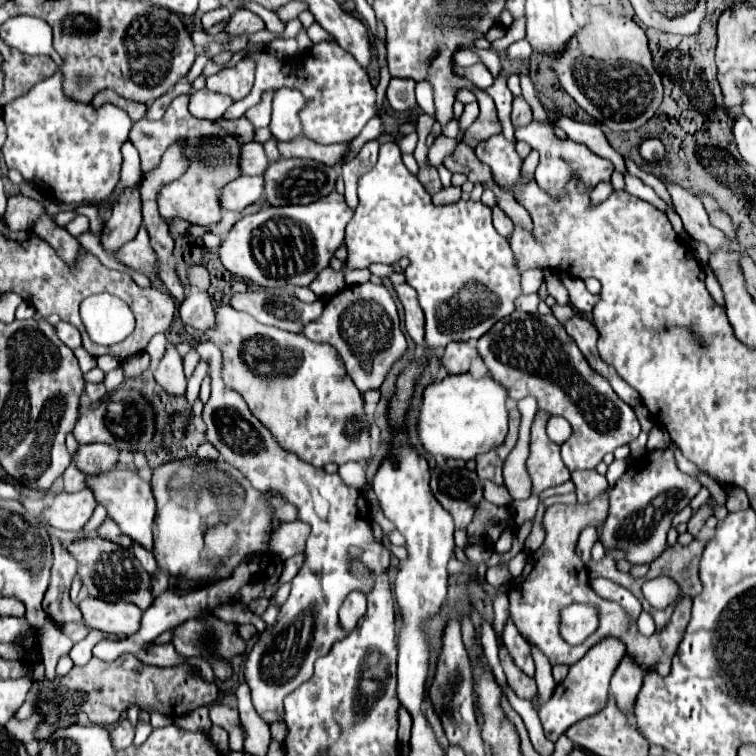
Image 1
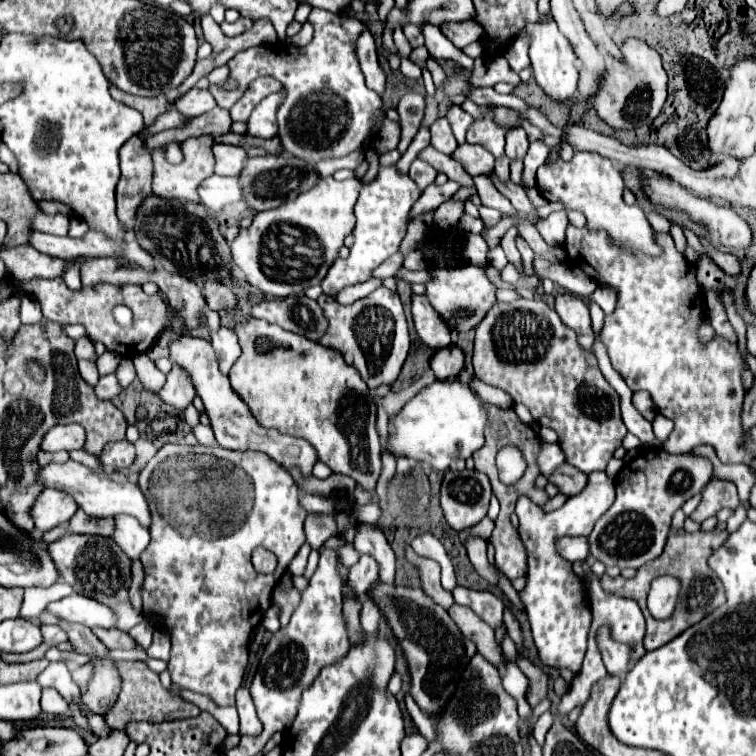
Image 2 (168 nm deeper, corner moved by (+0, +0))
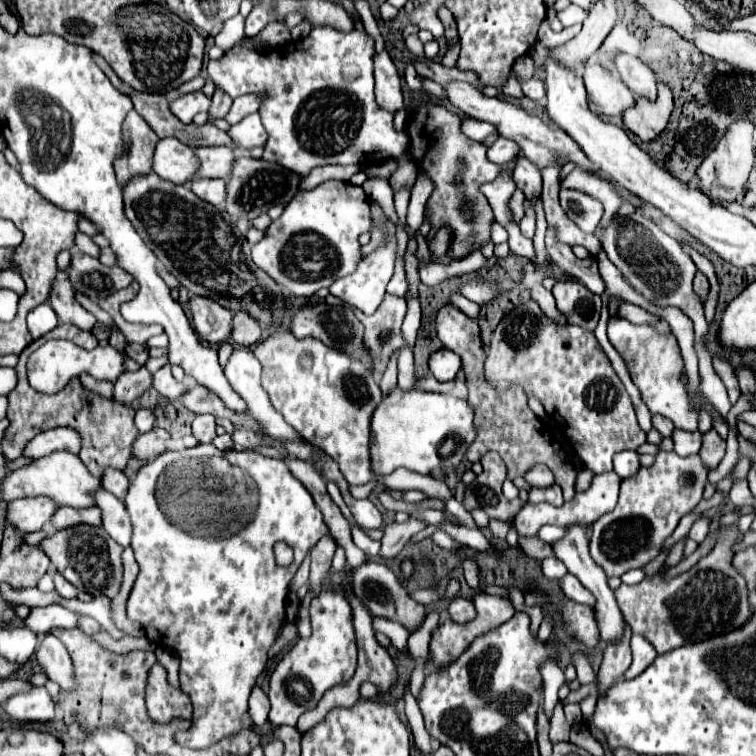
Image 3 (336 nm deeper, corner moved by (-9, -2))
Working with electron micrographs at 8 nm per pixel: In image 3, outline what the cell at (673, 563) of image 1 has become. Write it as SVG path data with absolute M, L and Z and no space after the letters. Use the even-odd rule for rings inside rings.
M729 524L727 538L719 538L711 554L701 558L689 572L679 574L675 580L663 582L663 570L659 570L651 580L645 578L635 586L621 584L615 590L615 598L633 634L641 634L651 642L657 654L667 654L675 648L697 644L705 638L727 634L729 630L743 626L743 622L753 616L753 608L749 606L745 578L741 578L739 570L733 566L733 546L741 540L743 534L737 530L737 524Z

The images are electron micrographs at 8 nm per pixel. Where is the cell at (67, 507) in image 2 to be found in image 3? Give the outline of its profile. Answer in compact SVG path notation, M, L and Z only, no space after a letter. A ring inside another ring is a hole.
M21 498L7 504L5 524L11 524L17 532L37 532L59 508L51 498Z

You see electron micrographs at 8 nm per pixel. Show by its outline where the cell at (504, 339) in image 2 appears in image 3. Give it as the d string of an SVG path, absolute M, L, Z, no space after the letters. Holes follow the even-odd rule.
M535 300L511 310L495 328L491 346L487 350L485 360L485 376L497 388L509 388L511 384L519 384L525 392L533 392L545 406L545 412L559 424L569 426L569 440L573 450L583 460L583 466L593 470L595 474L613 470L613 454L621 450L635 450L645 442L645 432L639 428L629 394L615 374L607 354L599 346L595 334L581 330L579 326L559 326L549 316L541 312Z

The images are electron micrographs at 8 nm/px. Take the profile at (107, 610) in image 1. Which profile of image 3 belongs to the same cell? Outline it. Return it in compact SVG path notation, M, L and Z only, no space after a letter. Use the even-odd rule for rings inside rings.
M51 604L45 608L31 608L29 616L23 620L23 626L33 630L37 636L49 634L53 628L75 628L79 620L77 612L71 612L63 606Z

